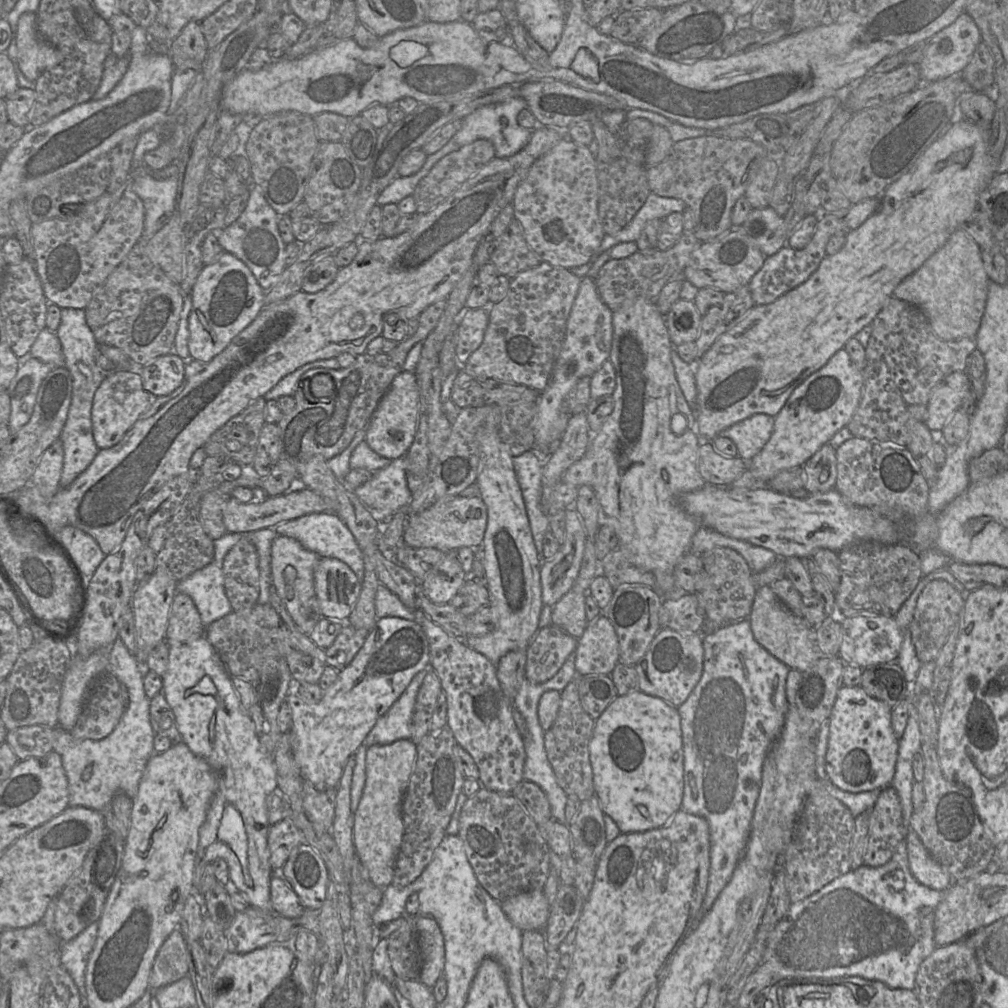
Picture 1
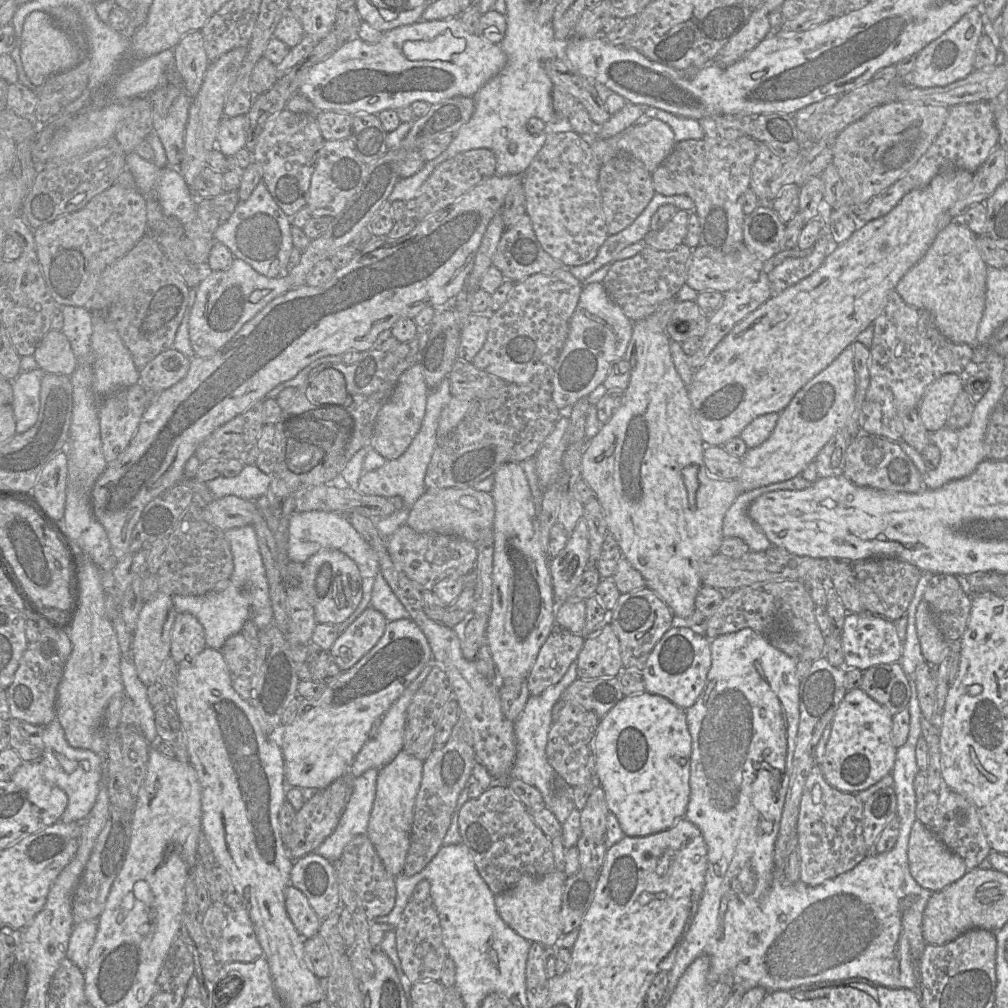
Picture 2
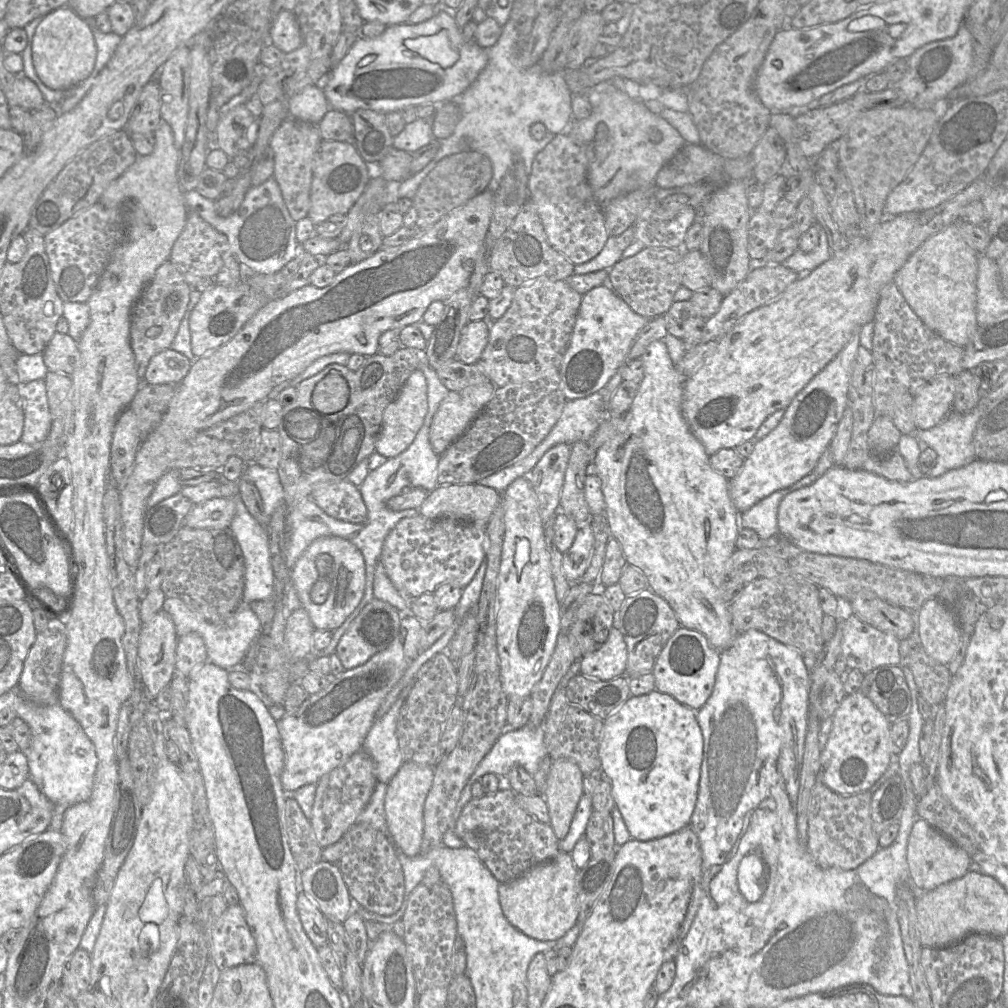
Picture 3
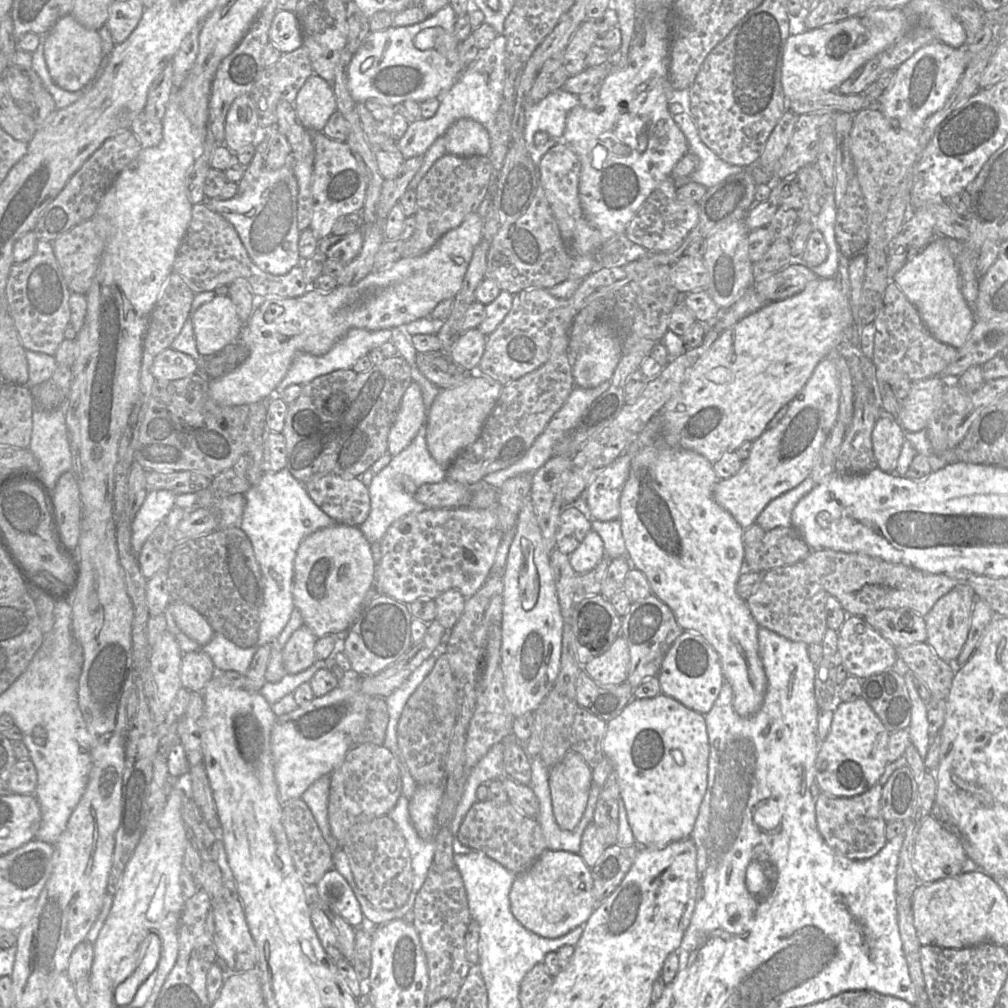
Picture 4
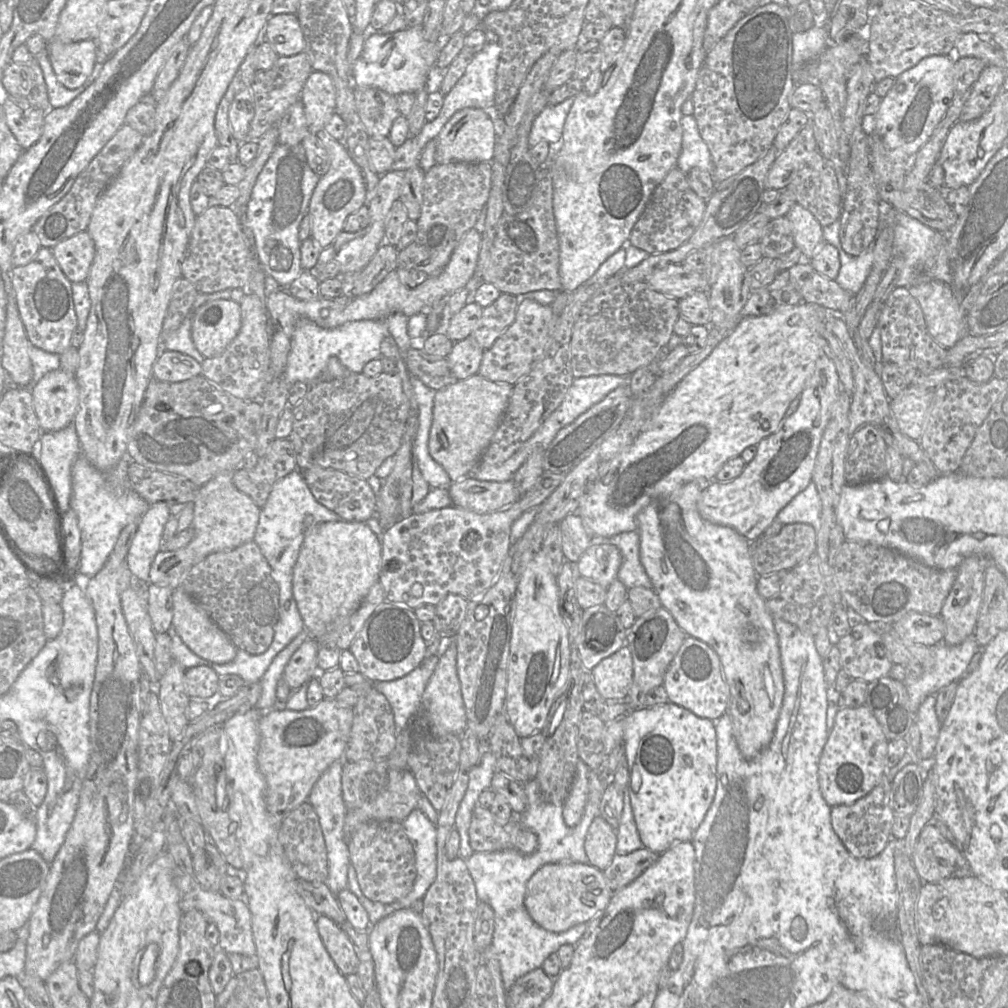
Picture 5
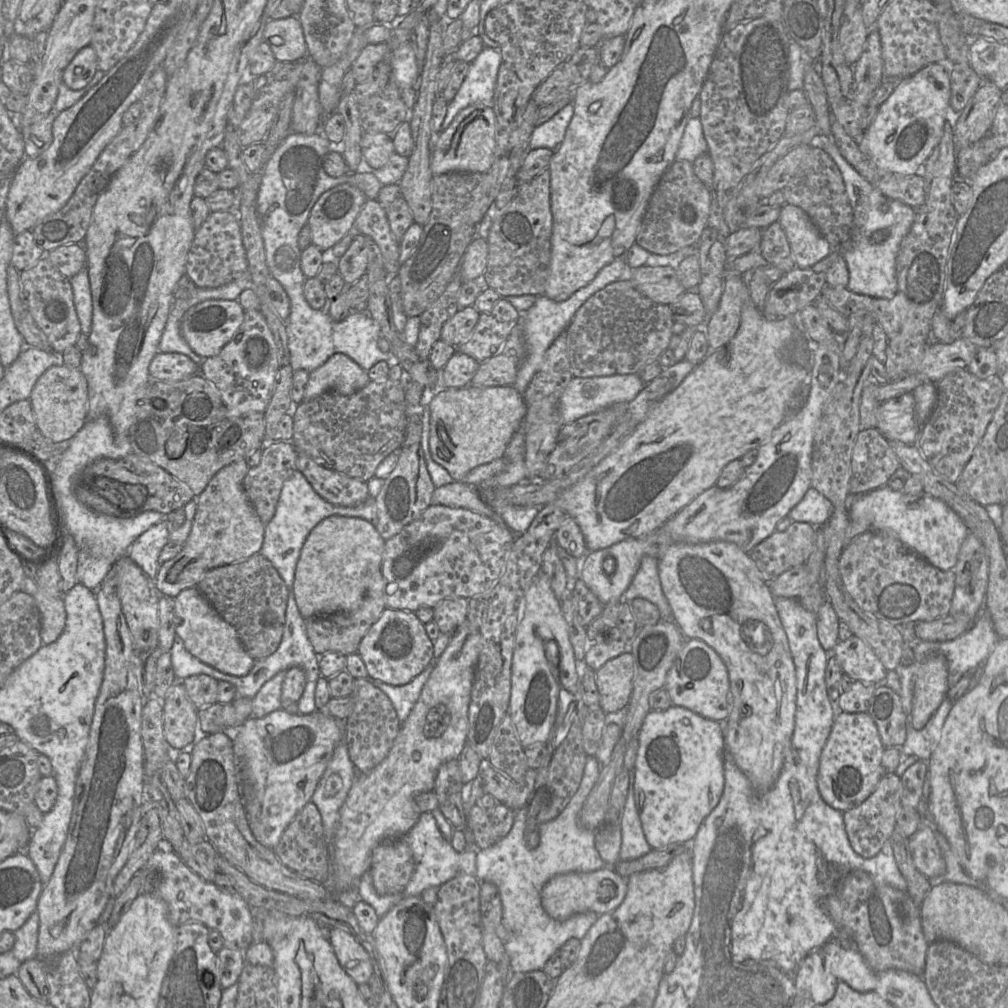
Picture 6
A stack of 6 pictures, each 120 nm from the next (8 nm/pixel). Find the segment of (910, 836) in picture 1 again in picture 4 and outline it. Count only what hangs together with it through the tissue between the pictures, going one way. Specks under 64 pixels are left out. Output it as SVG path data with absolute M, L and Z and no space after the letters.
M930 814L917 833L912 868L920 883L932 883L962 873L967 858L959 836L944 829Z

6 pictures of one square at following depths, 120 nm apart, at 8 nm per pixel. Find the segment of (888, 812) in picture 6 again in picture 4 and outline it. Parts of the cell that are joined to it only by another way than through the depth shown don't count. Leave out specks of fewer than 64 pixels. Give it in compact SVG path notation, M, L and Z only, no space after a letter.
M875 784L854 797L838 797L820 793L815 802L818 831L826 844L838 854L851 860L866 860L876 855L887 843L887 822L881 814L883 785Z

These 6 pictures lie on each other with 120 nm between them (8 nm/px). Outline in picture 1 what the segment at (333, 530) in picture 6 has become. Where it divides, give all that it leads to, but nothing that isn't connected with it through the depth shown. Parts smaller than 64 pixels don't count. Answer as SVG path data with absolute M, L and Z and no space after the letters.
M320 557L314 587L323 617L347 619L358 601L361 583L351 568L336 558Z

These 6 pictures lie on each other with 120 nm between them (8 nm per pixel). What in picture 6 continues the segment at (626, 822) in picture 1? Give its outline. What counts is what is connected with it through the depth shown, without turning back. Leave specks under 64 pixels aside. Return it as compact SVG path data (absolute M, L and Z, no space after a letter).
M671 705L665 710L651 709L637 739L634 799L647 843L654 850L665 850L674 844L690 844L724 791L724 761L727 753L724 723L706 719L685 707Z

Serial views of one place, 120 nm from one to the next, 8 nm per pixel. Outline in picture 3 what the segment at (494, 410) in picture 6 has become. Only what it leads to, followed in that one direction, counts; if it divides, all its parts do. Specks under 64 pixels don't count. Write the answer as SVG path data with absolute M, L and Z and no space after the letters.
M489 381L449 392L435 413L430 427L430 443L438 456L467 430L492 399L496 388Z

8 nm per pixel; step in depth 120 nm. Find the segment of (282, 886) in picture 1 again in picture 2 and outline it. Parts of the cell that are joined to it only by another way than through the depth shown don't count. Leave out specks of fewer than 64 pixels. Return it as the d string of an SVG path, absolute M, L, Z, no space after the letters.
M291 884L285 890L285 908L297 932L304 939L318 934L321 919L310 906L306 896Z

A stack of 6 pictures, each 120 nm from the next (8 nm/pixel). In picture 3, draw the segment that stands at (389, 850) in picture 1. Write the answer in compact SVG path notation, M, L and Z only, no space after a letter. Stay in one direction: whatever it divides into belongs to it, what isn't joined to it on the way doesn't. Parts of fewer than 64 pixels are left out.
M405 761L387 784L384 809L388 834L395 847L409 857L414 857L420 853L424 828L424 804L433 779L434 768Z

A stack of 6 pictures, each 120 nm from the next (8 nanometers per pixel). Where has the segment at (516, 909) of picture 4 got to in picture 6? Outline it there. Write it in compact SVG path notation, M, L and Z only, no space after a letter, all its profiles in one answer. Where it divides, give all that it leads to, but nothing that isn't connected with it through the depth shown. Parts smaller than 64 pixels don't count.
M603 868L591 872L568 872L553 876L542 888L541 904L553 919L564 921L569 917L587 911L598 915L615 910L625 898L627 879L613 868Z

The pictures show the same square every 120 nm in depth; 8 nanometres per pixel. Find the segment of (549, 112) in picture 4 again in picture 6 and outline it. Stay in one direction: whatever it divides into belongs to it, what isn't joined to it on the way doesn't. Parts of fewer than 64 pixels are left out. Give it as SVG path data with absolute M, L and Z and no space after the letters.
M571 101L558 111L547 122L535 126L530 138L530 150L549 148L555 150L563 142L567 127L574 114L574 104Z

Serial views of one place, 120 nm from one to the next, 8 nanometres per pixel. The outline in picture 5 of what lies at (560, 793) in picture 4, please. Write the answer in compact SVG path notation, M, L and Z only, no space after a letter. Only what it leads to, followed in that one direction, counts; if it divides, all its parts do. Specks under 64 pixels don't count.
M579 758L569 794L562 807L563 820L569 827L578 824L582 818L589 793L588 772L588 766Z

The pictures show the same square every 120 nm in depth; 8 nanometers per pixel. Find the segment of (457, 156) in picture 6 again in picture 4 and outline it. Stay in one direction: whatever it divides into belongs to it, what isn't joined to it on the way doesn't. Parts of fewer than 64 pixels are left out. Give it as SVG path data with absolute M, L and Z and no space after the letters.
M470 118L457 120L445 133L446 152L456 156L487 156L490 136L485 127Z

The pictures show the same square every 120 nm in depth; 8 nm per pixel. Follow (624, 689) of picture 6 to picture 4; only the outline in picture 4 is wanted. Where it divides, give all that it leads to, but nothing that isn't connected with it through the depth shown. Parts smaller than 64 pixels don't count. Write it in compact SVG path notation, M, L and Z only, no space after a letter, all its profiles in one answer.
M619 635L607 651L583 665L583 671L601 686L627 681L630 654L625 639Z

